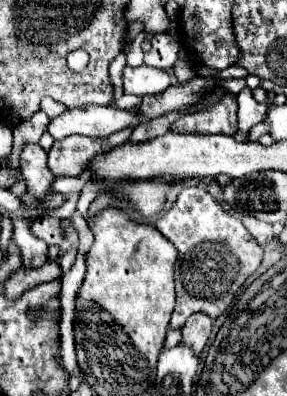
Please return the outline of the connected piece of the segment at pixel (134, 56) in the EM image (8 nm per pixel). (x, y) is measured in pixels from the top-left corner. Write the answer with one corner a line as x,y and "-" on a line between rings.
138,38
130,44
130,50
128,50
128,54
126,54
128,66
140,66
140,64
144,64
144,52
142,52
140,44
142,44
142,42
140,42

